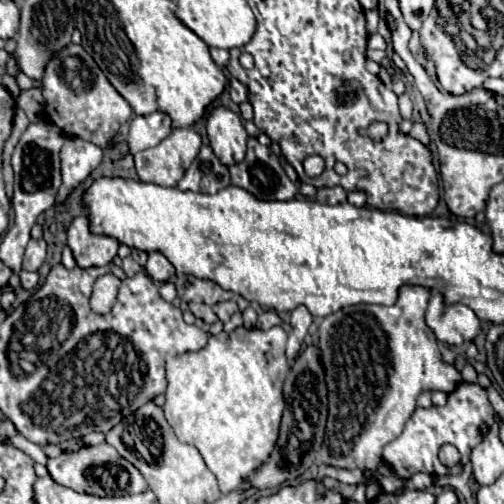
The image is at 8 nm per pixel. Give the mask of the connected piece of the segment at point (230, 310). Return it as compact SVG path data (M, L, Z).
M228 300L228 302L218 302L216 306L214 306L214 312L216 312L216 316L222 320L222 322L226 322L234 312L238 310L238 304L234 302L234 300Z

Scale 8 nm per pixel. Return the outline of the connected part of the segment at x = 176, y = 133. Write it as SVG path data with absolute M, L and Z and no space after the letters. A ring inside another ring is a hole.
M192 126L172 130L172 134L158 146L134 154L140 180L158 186L176 186L198 156L200 144L200 134Z

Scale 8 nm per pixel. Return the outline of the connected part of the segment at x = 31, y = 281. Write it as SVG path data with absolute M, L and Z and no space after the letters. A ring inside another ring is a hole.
M26 270L20 272L20 288L34 290L36 284L38 284L38 274L36 272L26 272Z

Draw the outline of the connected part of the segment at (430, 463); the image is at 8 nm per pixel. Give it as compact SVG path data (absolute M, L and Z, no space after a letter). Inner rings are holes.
M460 382L456 386L456 390L448 394L448 404L444 408L438 408L438 406L432 406L428 410L416 408L412 418L406 422L402 434L384 448L382 458L404 480L408 480L416 472L428 472L428 474L436 474L436 476L460 472L462 466L468 462L472 448L480 442L480 430L478 430L480 424L488 424L488 426L494 424L494 408L488 402L486 390L480 388L478 384ZM444 444L452 444L458 448L458 452L462 456L458 466L448 468L440 462L438 452Z

